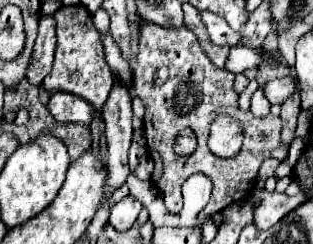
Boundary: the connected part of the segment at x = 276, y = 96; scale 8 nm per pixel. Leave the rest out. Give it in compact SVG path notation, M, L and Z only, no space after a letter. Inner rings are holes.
M291 77L271 79L263 85L263 93L269 99L269 103L283 103L293 91L297 91L297 83Z

